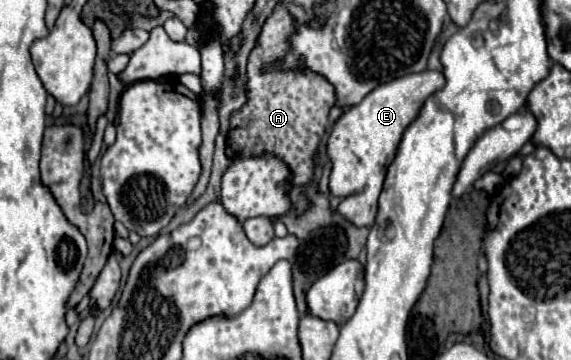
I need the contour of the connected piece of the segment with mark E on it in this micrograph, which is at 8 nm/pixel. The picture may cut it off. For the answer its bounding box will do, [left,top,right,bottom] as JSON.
[327,70,445,226]

